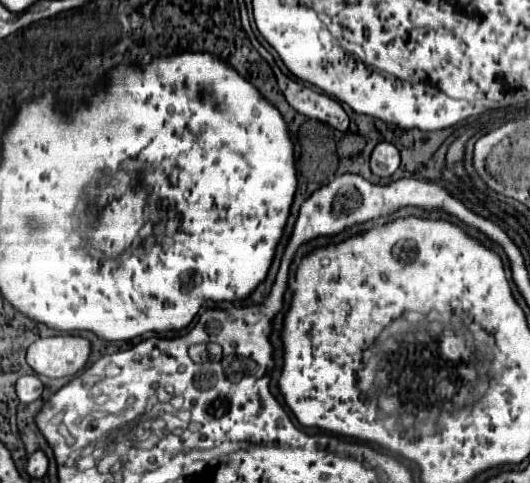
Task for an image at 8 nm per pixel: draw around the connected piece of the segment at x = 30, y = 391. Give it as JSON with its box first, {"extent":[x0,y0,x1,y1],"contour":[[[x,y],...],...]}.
{"extent":[17,376,43,404],"contour":[[[23,376],[17,380],[17,398],[23,404],[31,404],[35,402],[43,392],[43,384],[37,376]]]}

